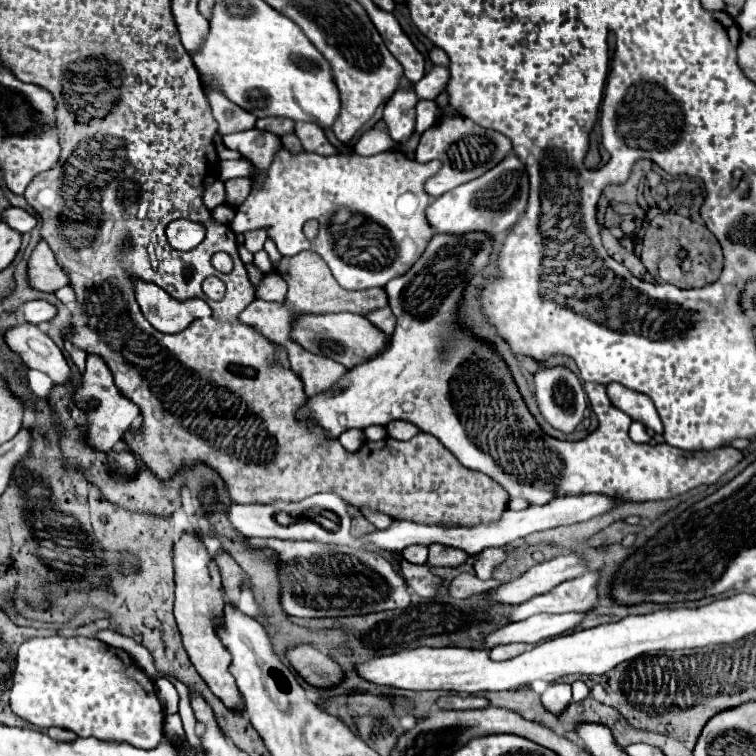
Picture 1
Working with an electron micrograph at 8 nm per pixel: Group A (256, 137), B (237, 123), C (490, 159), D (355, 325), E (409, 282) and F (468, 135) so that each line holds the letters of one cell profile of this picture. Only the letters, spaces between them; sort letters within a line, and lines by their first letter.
A
B
C F
D
E

